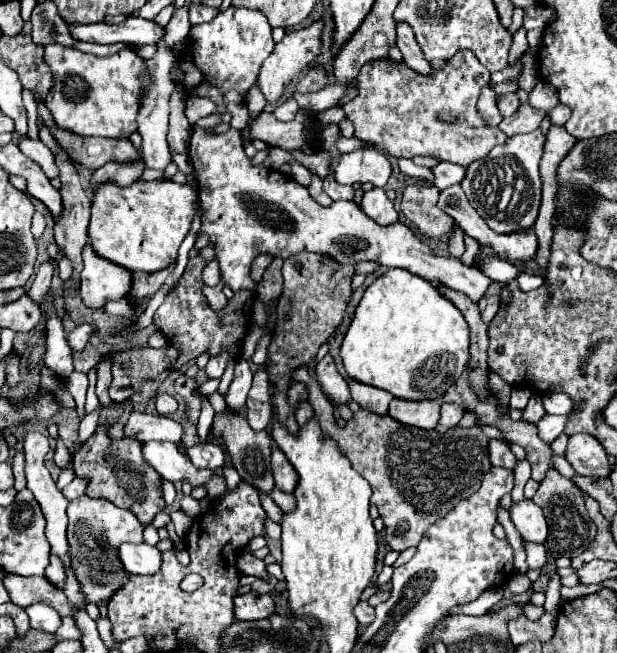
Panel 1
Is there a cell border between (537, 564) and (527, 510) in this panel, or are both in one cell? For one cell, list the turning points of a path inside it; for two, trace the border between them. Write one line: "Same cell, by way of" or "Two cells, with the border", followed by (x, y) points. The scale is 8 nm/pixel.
Two cells, with the border (525, 544), (527, 542), (532, 542), (535, 544), (544, 545)

